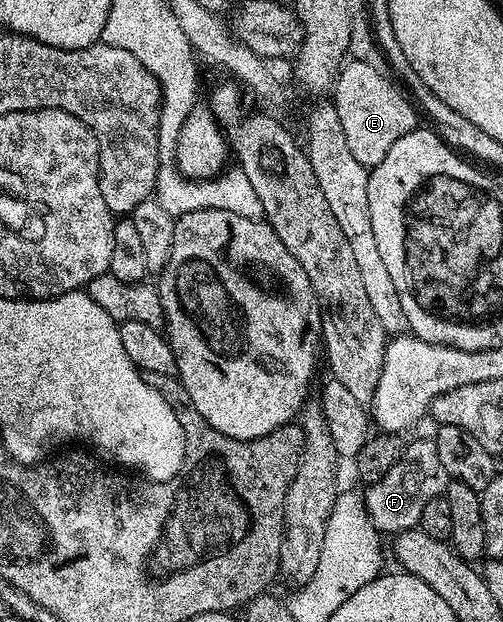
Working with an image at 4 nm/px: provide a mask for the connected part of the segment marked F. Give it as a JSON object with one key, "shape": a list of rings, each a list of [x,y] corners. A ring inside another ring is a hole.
{"shape":[[[434,439],[415,440],[406,445],[401,458],[382,476],[377,483],[366,489],[367,517],[375,524],[380,533],[398,534],[410,532],[418,525],[421,510],[432,498],[444,495],[449,483],[445,466],[441,466],[441,458],[437,454]]]}

